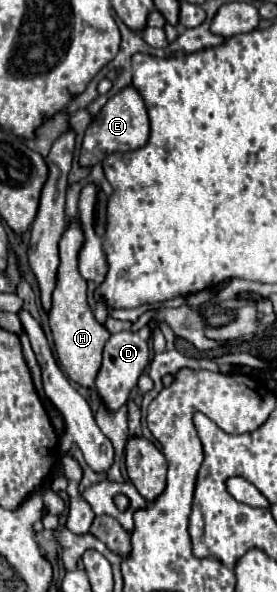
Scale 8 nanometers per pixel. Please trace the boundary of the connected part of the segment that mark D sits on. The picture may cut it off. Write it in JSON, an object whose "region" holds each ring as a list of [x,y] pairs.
{"region":[[[145,325],[139,331],[121,331],[117,335],[111,335],[111,339],[107,341],[105,351],[103,351],[103,365],[97,375],[95,387],[111,411],[117,411],[121,405],[125,405],[131,389],[137,385],[137,379],[143,375],[145,367],[149,365],[149,337],[151,337],[151,333],[153,333],[151,327]]]}

